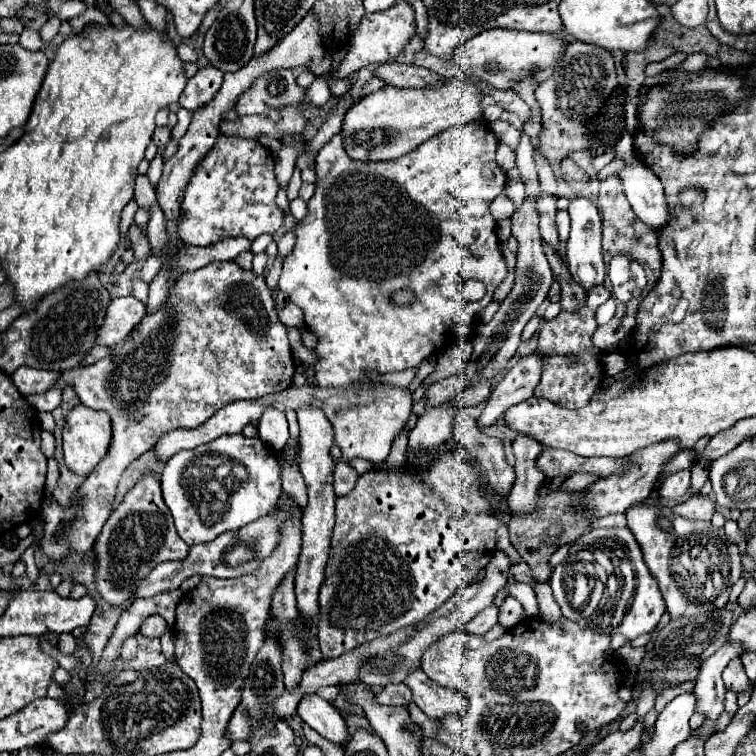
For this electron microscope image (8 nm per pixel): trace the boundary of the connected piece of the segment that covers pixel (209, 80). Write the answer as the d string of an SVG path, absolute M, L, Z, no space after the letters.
M206 66L206 68L198 70L188 80L184 92L180 94L180 100L178 100L180 106L190 112L204 106L208 100L212 100L212 96L216 96L222 80L224 80L224 72L216 70L214 66Z

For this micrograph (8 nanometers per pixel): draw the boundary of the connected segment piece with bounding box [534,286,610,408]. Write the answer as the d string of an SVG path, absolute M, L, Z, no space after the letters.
M596 286L588 292L588 298L584 306L578 312L560 312L554 320L544 322L538 344L542 350L550 352L544 360L544 372L542 380L536 386L534 396L548 398L558 406L564 408L582 408L590 402L592 394L602 384L602 352L592 344L592 334L596 330L596 310L600 304L604 304L610 298L610 292L604 286Z

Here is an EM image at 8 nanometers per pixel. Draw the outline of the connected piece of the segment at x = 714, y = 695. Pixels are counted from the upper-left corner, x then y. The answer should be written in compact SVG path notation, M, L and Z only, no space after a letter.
M724 644L722 648L718 648L710 658L704 660L700 674L696 678L696 710L704 712L706 724L698 730L694 730L694 734L702 734L702 736L712 736L714 734L714 724L716 718L722 714L724 710L724 694L726 694L726 686L720 678L722 670L728 666L728 662L736 656L740 656L744 652L744 644Z

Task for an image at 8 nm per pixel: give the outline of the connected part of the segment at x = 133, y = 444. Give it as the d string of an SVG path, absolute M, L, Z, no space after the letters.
M236 262L214 264L216 266L204 266L200 270L182 274L176 282L176 288L172 288L168 294L168 302L154 312L146 312L144 320L132 330L132 334L120 340L120 344L114 344L106 358L90 366L62 372L56 388L50 388L50 392L42 392L40 396L26 398L34 408L38 408L38 412L52 412L60 404L64 388L72 386L82 404L88 408L106 410L112 418L110 448L104 454L104 460L100 460L80 488L84 490L84 504L80 508L62 508L56 500L50 500L42 506L46 530L40 548L54 560L54 564L64 562L70 550L88 552L92 548L112 512L112 500L122 472L130 462L148 452L160 436L174 428L196 428L230 402L256 400L270 392L282 392L292 384L294 360L288 334L278 318L264 276L254 276L252 272L242 270Z

